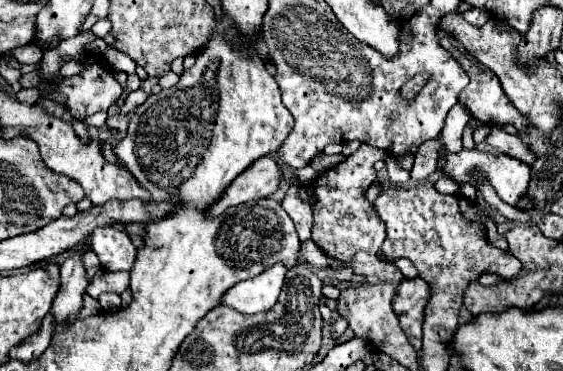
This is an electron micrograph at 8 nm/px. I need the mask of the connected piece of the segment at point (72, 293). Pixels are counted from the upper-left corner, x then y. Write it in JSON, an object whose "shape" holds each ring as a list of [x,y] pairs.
{"shape":[[[73,256],[61,266],[61,288],[51,308],[51,312],[57,318],[57,324],[61,324],[65,318],[71,318],[71,320],[77,318],[83,306],[83,294],[87,286],[89,286],[89,280],[81,266],[81,256]]]}

